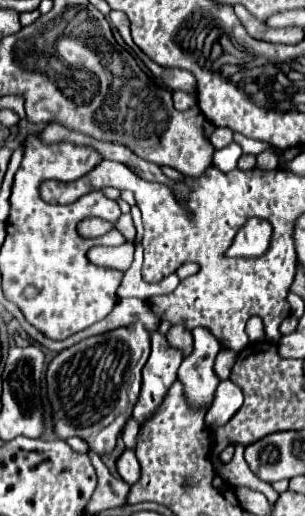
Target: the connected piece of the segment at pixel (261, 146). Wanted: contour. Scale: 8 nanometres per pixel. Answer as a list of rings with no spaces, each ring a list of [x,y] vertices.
[[[235,133],[233,139],[235,139],[235,143],[241,145],[243,153],[249,153],[249,155],[259,155],[259,153],[263,153],[263,151],[267,151],[267,149],[275,149],[275,147],[271,147],[271,145],[267,145],[267,143],[259,143],[259,141],[247,139],[247,137],[243,137],[241,133]]]

